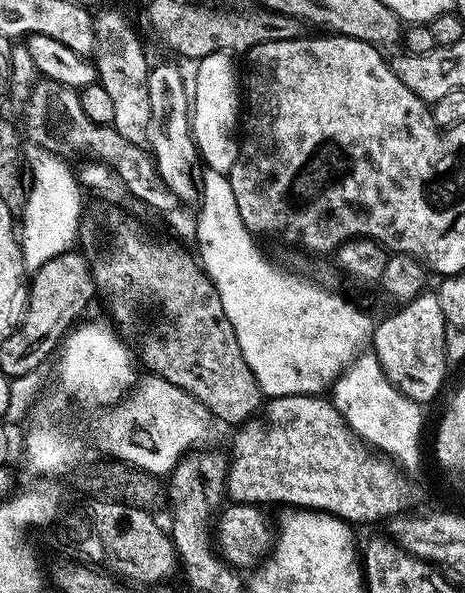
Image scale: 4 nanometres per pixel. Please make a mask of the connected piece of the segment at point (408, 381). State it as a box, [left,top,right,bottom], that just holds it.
[371,291,445,403]

